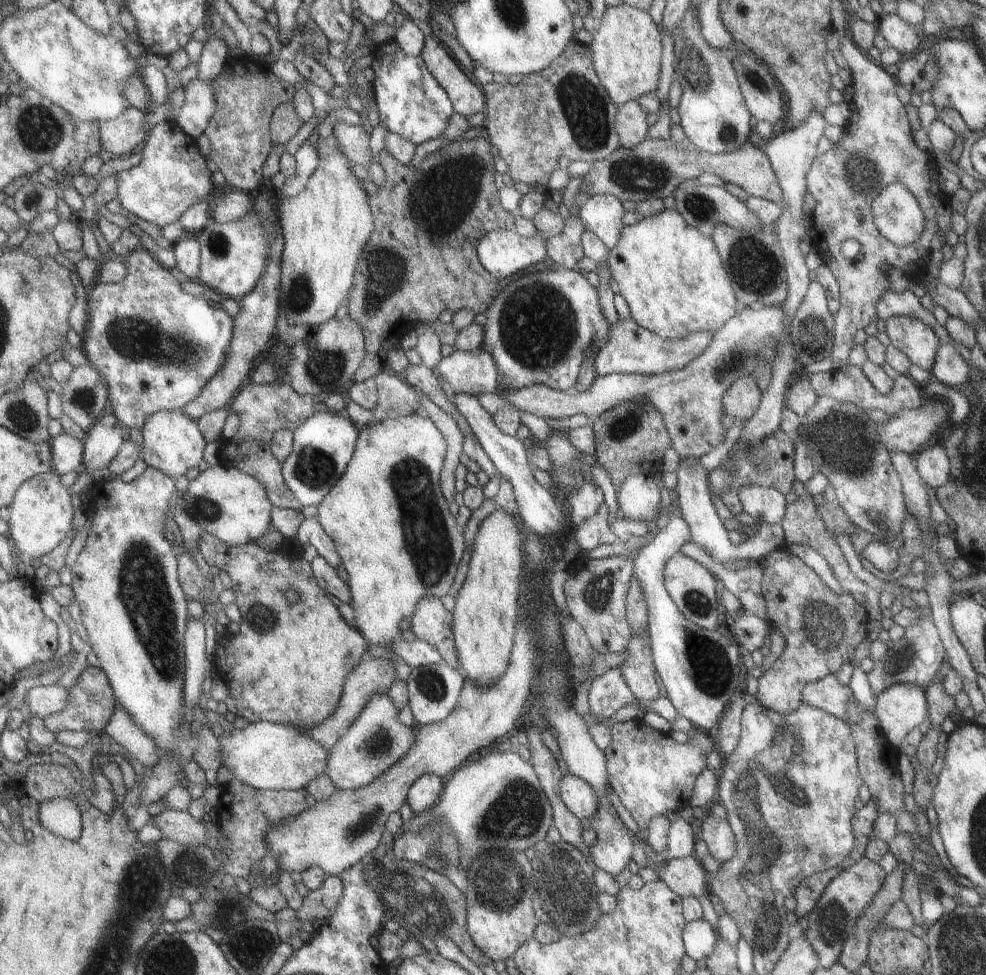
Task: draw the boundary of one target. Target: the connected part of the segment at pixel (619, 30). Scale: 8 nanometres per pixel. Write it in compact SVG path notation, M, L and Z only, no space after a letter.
M626 4L607 8L602 20L597 22L596 34L589 42L594 70L617 107L657 90L662 58L662 36L657 26L647 10Z

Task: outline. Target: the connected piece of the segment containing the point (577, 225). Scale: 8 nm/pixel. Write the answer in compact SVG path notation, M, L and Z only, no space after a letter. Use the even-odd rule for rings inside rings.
M576 214L564 220L564 225L564 230L560 234L545 238L546 250L547 255L559 264L560 268L572 270L584 258L580 241L585 228Z

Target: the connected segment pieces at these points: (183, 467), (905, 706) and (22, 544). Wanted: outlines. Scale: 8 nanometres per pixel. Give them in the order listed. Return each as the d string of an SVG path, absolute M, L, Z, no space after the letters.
M160 410L148 419L144 429L144 456L148 466L155 466L171 474L174 478L182 478L188 470L199 466L204 460L204 452L208 448L208 439L200 428L200 421L188 416L186 410Z
M908 682L888 686L877 696L875 712L886 740L898 748L906 740L906 735L927 717L927 687L914 686Z
M54 470L31 478L25 482L15 501L8 507L8 536L15 541L15 547L19 548L25 558L42 558L54 552L72 534L76 510L72 504L72 494L68 487L62 484L61 477Z

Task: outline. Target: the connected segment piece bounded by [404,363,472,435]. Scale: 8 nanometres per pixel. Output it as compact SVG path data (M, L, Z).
M412 363L412 366L406 370L404 378L406 378L406 380L414 386L424 388L424 391L432 393L433 397L436 398L436 404L438 404L440 408L444 408L446 412L450 412L466 434L472 435L472 426L470 426L468 418L460 412L460 408L457 406L456 401L448 399L448 396L446 396L446 393L443 390L439 382L439 378L434 370L428 368L422 363Z

